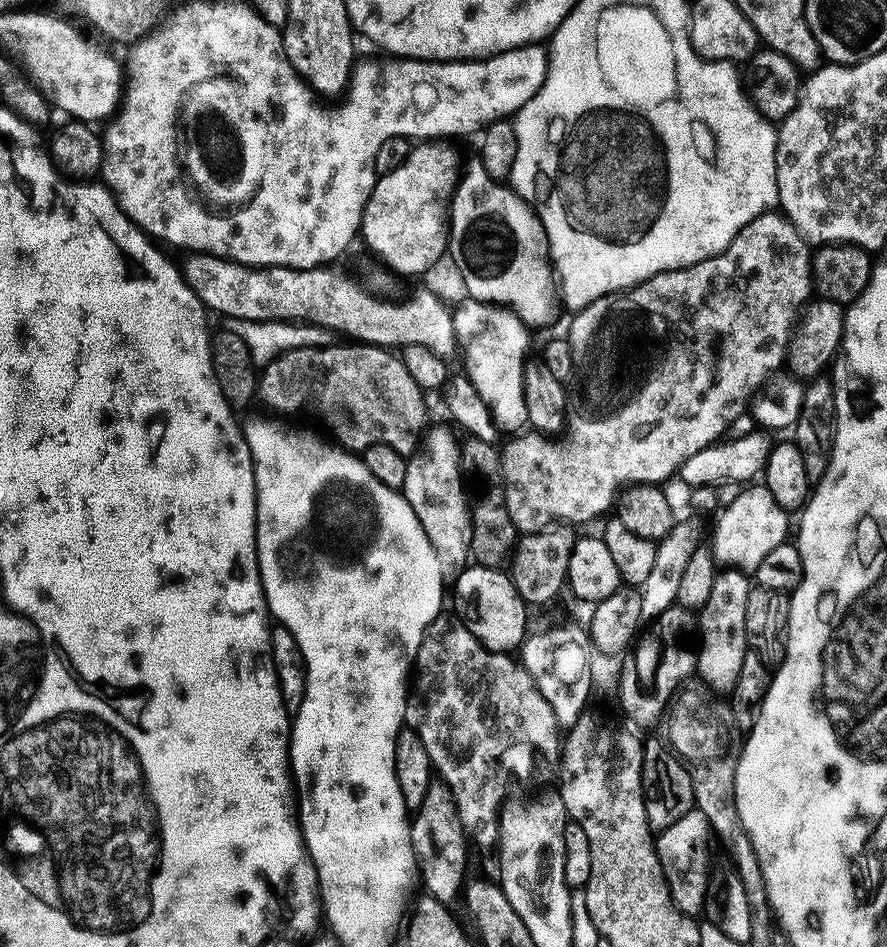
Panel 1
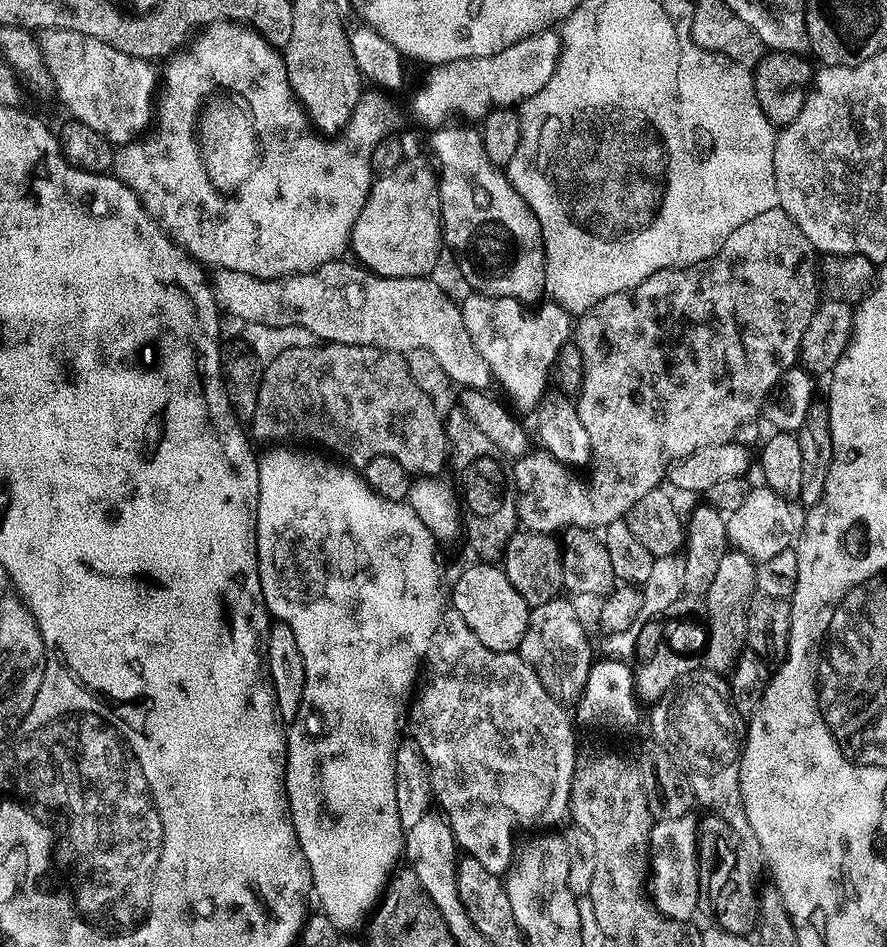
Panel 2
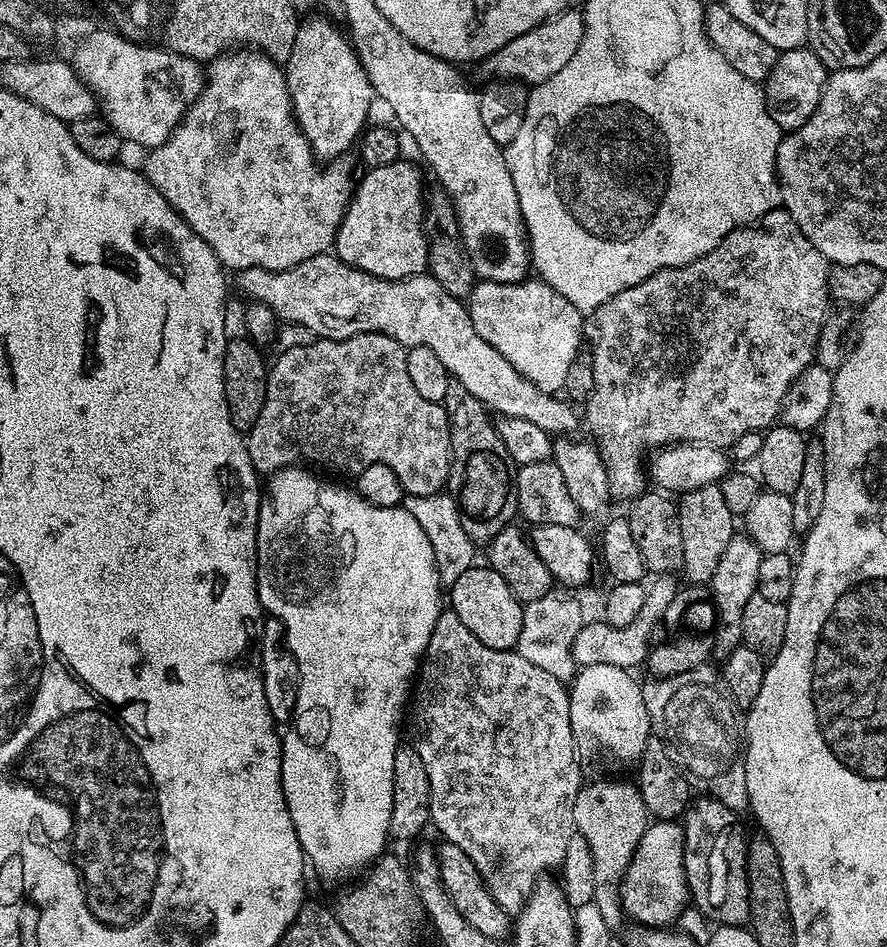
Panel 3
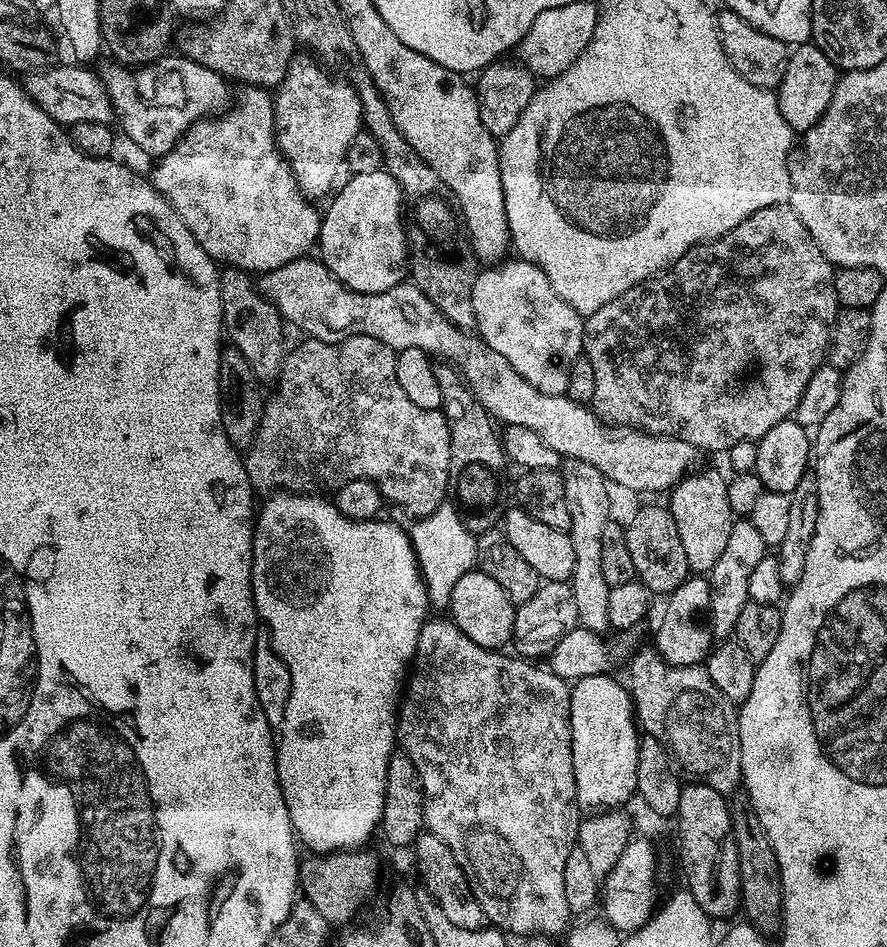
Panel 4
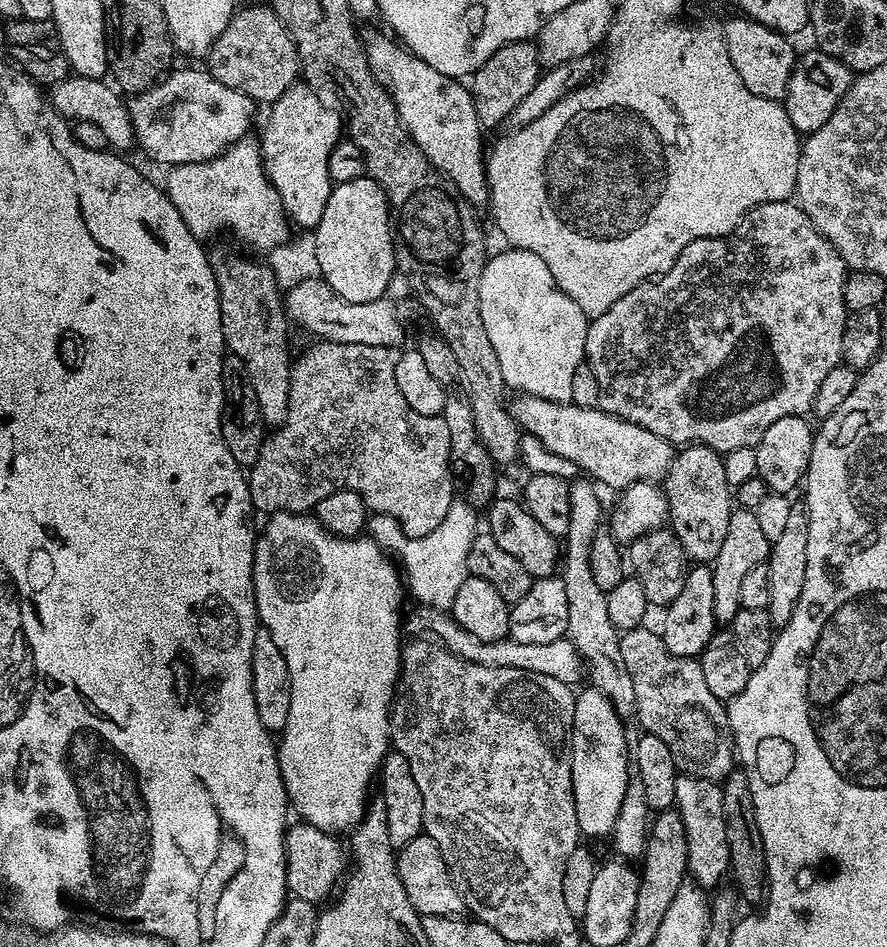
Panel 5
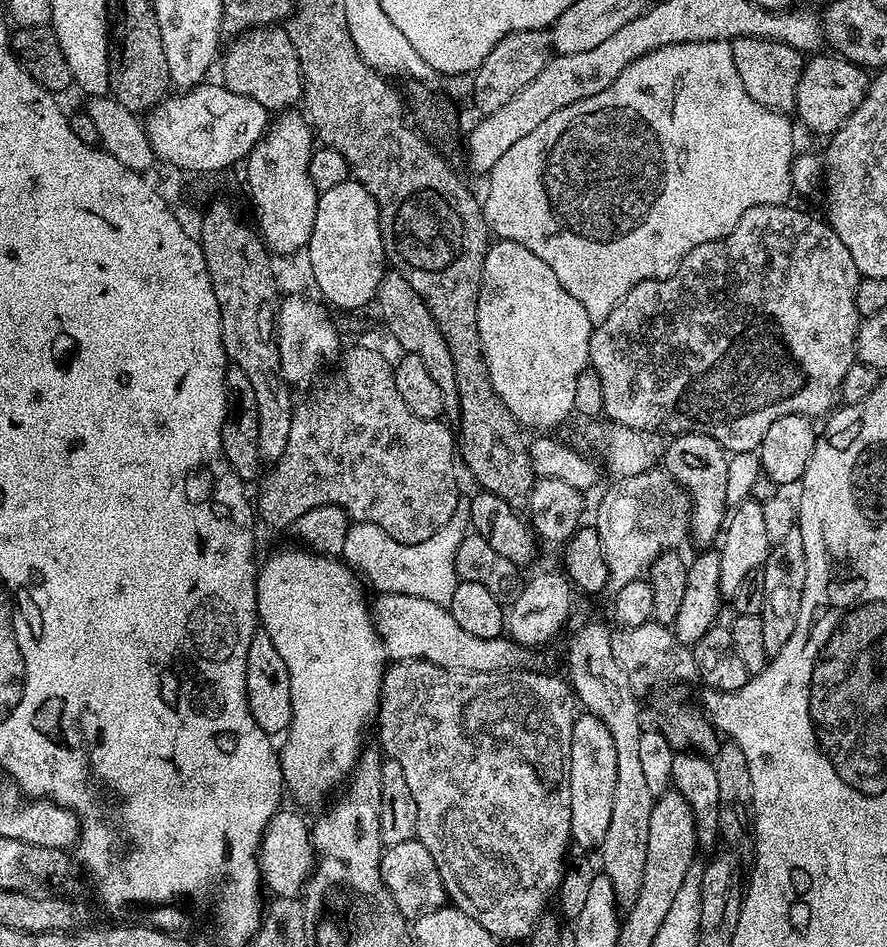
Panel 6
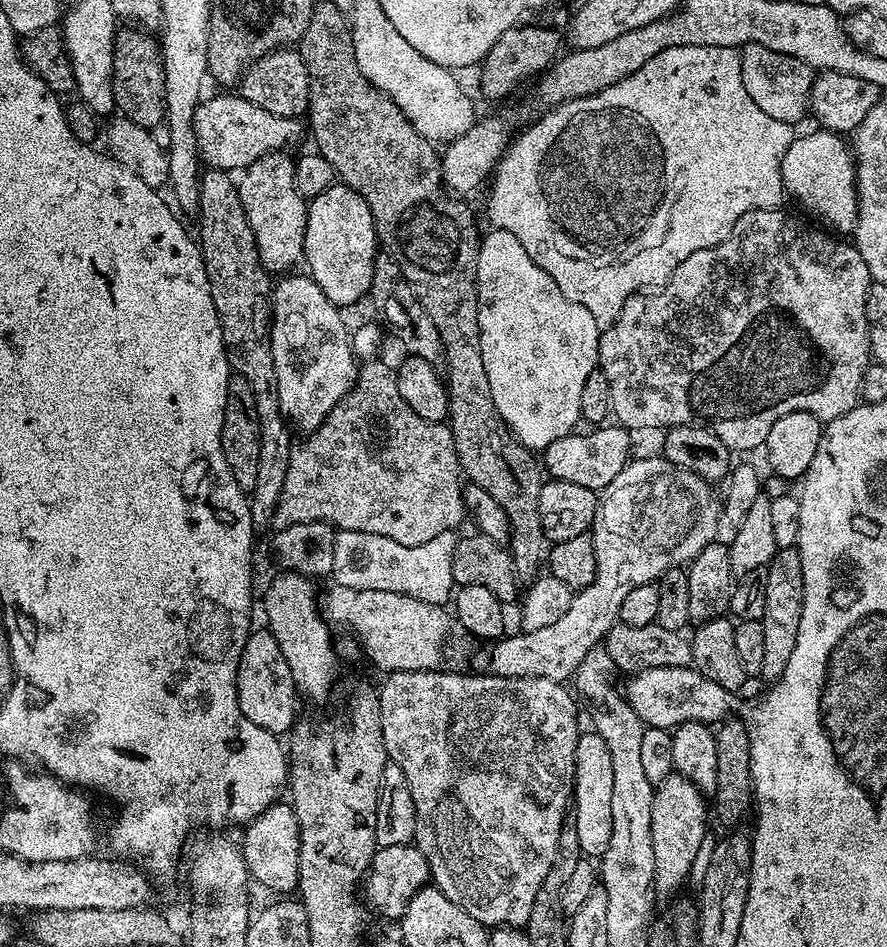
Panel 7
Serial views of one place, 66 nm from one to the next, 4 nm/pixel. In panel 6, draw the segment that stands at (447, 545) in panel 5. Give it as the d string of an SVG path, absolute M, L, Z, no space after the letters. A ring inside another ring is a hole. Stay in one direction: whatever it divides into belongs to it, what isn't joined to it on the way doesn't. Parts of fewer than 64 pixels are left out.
M462 496L455 507L454 517L422 543L402 543L374 523L355 521L347 530L341 557L348 566L360 573L376 592L410 594L435 604L448 606L459 584L457 550L471 527L470 498Z

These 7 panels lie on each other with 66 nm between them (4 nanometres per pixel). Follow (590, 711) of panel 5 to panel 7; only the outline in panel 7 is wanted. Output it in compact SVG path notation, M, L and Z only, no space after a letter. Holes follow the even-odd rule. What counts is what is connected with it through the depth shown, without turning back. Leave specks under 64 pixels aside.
M595 730L581 731L576 743L576 783L574 785L574 827L578 846L588 858L599 858L610 846L610 801L614 791L614 769L610 749Z

